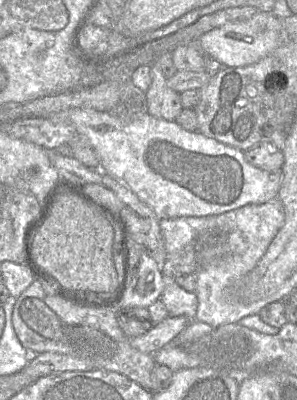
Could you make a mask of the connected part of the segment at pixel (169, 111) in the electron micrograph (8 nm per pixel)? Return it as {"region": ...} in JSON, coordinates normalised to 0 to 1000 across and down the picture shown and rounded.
{"region":[[[508,163],[508,210],[492,233],[495,283],[559,303],[589,303],[616,275],[609,240],[562,213],[539,165]]]}

